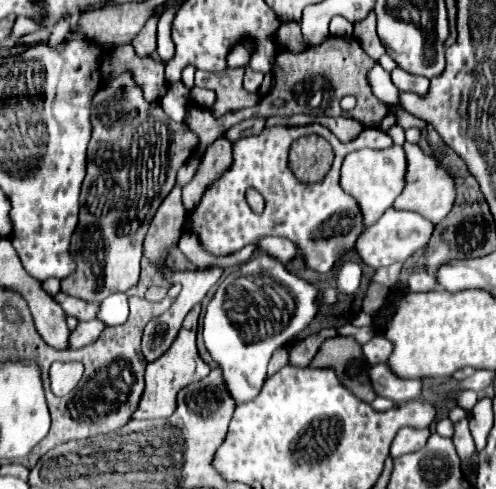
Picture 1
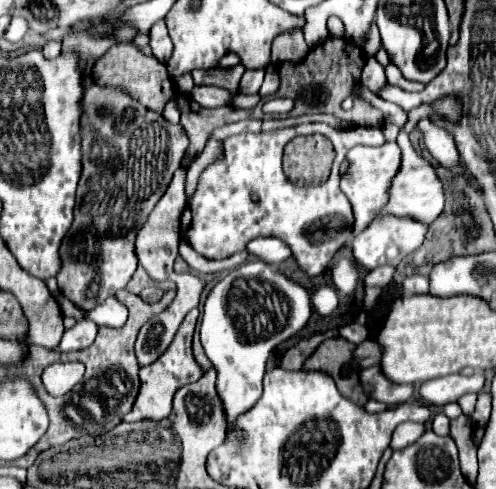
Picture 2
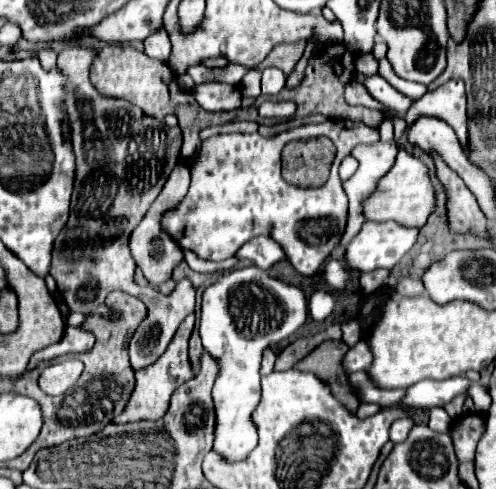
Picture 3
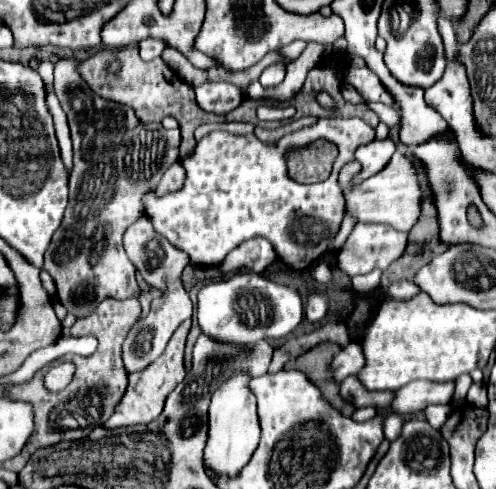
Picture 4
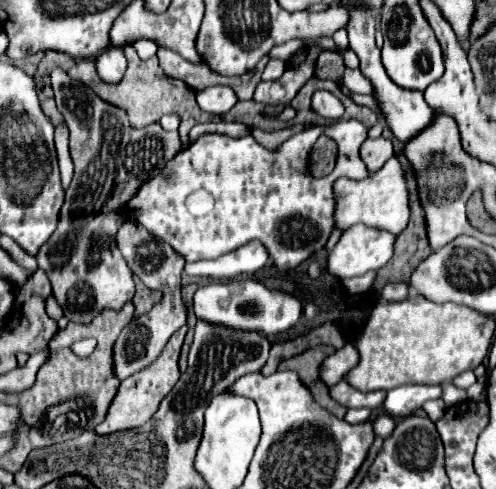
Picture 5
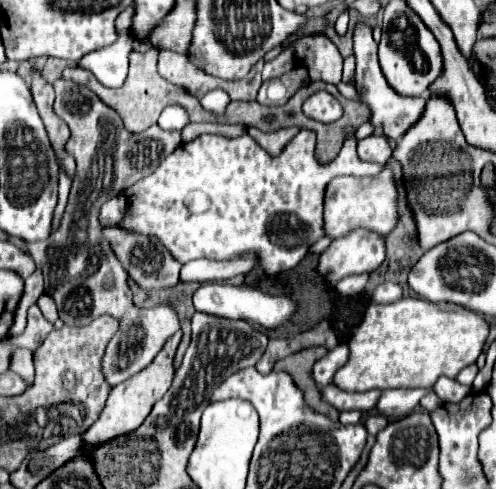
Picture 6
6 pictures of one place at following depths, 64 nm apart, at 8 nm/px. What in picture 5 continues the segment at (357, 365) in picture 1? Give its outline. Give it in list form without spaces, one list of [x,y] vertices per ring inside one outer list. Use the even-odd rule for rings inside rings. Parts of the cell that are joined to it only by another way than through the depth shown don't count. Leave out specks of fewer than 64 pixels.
[[[316,346],[316,348],[308,348],[306,352],[292,356],[288,360],[282,360],[278,364],[278,370],[292,370],[300,376],[302,384],[312,392],[312,398],[330,414],[334,414],[336,418],[344,418],[346,408],[336,404],[330,396],[328,396],[328,388],[324,386],[324,382],[320,382],[318,378],[318,366],[322,364],[322,360],[326,356],[330,356],[334,352],[332,346]]]

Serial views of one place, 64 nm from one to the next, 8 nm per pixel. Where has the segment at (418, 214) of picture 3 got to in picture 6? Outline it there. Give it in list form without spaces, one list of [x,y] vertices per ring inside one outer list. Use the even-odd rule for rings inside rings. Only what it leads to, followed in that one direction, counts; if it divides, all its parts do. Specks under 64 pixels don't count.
[[[386,166],[374,178],[334,178],[326,186],[324,194],[324,232],[332,240],[350,234],[352,230],[364,228],[376,234],[388,234],[398,220],[396,212],[396,184],[390,166]]]

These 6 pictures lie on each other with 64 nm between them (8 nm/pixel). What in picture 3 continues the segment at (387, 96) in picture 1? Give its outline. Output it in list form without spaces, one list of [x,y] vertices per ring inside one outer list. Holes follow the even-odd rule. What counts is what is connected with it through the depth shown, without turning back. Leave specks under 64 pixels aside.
[[[362,54],[356,60],[356,70],[362,74],[376,74],[378,70],[378,62],[372,54]]]

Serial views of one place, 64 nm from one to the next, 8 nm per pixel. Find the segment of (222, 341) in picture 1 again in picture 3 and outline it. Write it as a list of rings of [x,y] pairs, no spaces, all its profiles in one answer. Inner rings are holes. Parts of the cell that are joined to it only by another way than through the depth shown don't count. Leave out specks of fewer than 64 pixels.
[[[256,266],[236,268],[202,294],[200,336],[204,348],[220,362],[220,376],[214,384],[214,452],[226,462],[244,460],[258,444],[252,412],[260,400],[260,358],[262,350],[292,336],[306,320],[308,308],[304,292],[296,286],[270,278]]]

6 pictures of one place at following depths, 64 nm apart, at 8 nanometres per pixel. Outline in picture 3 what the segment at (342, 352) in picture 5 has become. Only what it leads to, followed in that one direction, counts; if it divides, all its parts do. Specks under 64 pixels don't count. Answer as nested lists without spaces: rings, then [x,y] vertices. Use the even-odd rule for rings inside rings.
[[[360,340],[356,342],[344,356],[342,364],[344,364],[344,370],[348,374],[352,372],[360,372],[360,370],[368,370],[368,364],[372,362],[372,354],[368,352],[368,344],[366,340]]]

